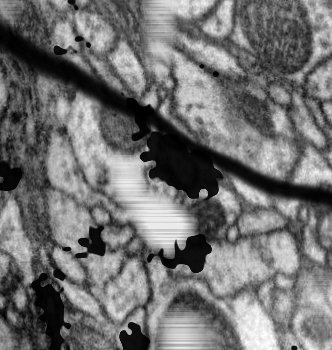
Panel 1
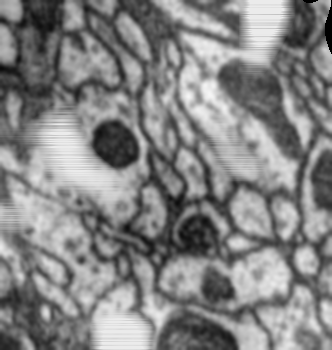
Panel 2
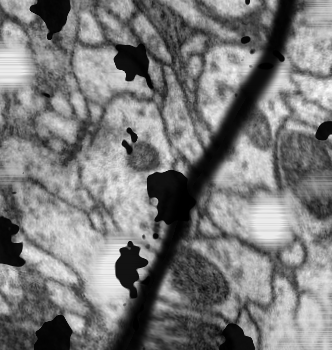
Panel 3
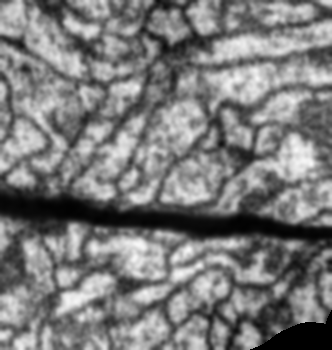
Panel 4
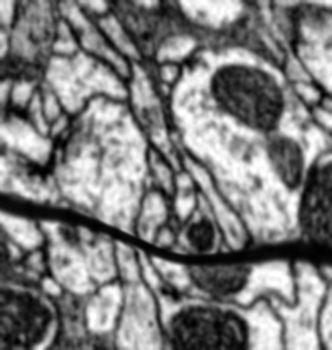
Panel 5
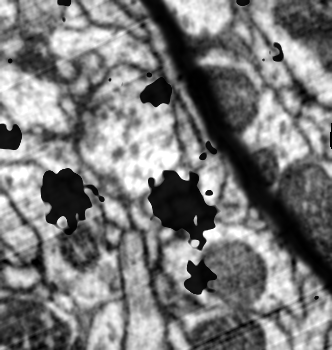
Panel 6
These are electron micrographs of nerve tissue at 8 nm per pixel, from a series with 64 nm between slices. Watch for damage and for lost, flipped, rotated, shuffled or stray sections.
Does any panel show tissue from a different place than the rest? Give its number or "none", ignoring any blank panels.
4

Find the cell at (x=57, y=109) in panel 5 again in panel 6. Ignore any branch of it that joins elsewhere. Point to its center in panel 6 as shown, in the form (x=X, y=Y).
(x=65, y=70)

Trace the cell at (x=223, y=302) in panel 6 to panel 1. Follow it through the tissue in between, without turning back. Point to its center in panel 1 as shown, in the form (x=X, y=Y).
(x=230, y=270)

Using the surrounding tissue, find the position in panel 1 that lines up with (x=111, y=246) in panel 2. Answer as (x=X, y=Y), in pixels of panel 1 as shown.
(x=116, y=235)

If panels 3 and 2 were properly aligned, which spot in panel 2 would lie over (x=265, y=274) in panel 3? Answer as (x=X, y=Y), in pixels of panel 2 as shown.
(x=283, y=282)

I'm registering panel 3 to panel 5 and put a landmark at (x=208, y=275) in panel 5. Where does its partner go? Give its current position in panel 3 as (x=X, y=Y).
(x=193, y=287)

